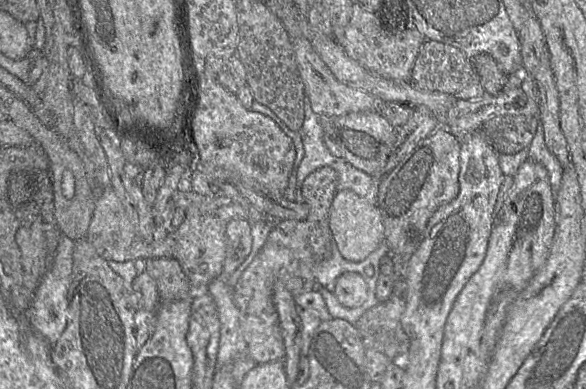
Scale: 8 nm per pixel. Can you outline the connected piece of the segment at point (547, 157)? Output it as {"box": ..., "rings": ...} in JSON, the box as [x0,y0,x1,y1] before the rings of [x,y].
{"box":[528,122,563,201],"rings":[[[539,122],[535,136],[528,147],[530,160],[542,164],[549,174],[549,183],[556,201],[561,186],[563,169],[557,158],[549,151],[544,139],[543,125]]]}

